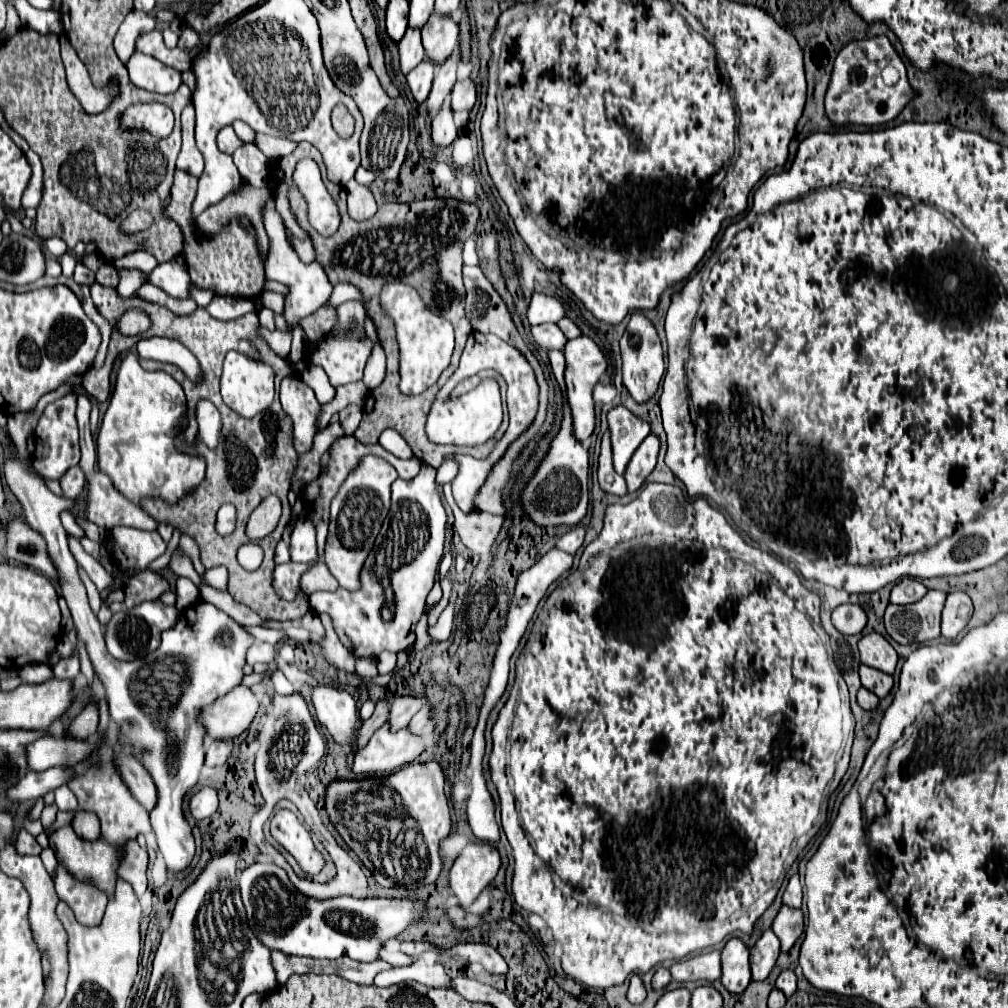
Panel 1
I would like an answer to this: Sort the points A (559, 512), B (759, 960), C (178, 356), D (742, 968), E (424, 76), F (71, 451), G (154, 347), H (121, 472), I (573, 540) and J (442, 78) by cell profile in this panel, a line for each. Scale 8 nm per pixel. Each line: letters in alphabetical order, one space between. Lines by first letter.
A
B
C G
D
E
F
H
I
J

